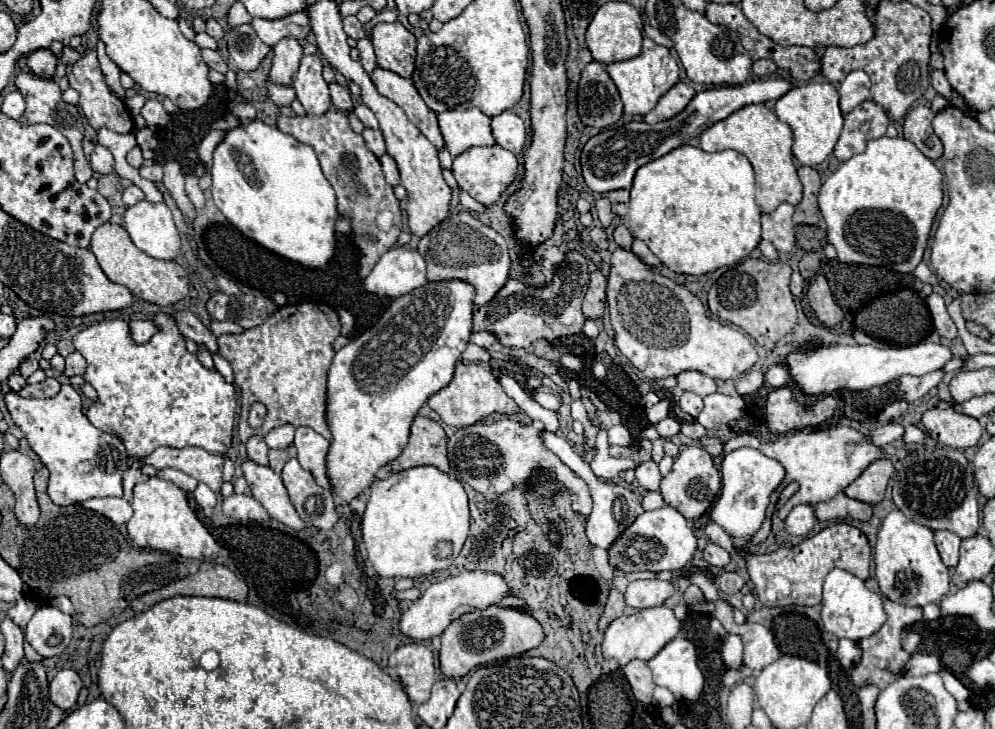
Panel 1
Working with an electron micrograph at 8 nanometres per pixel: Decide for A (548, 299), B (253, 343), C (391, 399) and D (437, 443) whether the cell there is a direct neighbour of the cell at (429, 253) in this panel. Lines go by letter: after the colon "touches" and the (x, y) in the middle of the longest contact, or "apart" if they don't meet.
A: touches (493, 296)
B: apart
C: touches (459, 279)
D: apart

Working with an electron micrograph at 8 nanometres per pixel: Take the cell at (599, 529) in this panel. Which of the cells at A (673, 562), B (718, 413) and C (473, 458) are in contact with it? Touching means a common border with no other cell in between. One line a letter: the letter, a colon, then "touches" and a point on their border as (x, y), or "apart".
A: touches (626, 529)
B: apart
C: touches (592, 502)

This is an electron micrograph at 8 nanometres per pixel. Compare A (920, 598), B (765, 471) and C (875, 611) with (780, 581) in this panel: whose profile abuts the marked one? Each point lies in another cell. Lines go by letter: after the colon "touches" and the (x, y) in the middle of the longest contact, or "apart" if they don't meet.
A: touches (871, 557)
B: touches (727, 534)
C: touches (841, 569)

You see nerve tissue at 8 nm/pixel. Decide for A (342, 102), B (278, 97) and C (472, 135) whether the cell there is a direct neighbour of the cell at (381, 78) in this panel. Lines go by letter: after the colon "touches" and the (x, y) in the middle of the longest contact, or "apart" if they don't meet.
A: apart
B: apart
C: touches (440, 130)

